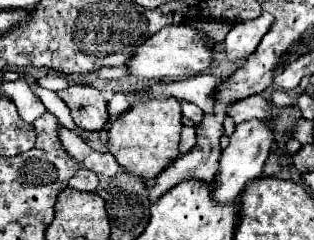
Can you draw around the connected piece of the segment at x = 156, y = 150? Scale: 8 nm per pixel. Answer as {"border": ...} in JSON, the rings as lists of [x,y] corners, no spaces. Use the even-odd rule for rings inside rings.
{"border":[[[162,99],[154,103],[136,103],[130,111],[110,121],[108,131],[108,149],[116,157],[118,165],[132,177],[142,181],[156,179],[174,159],[180,157],[180,129],[182,129],[182,113],[178,99]]]}

